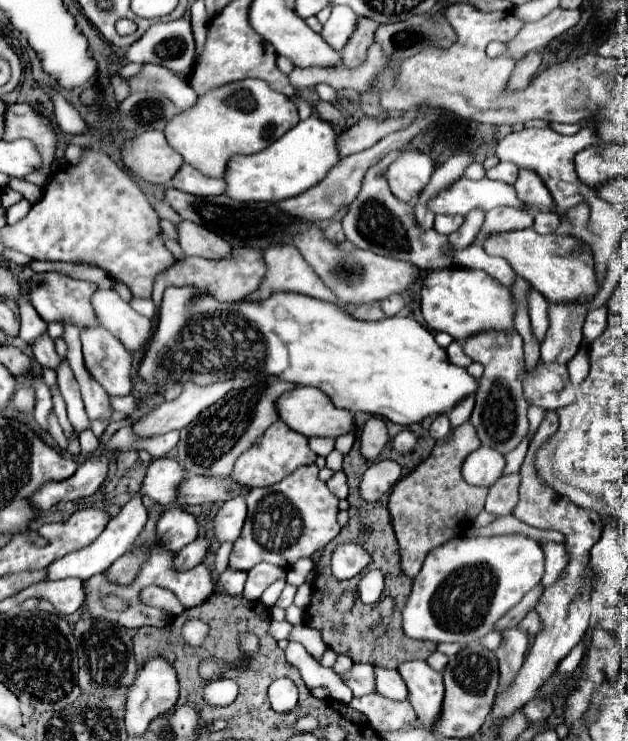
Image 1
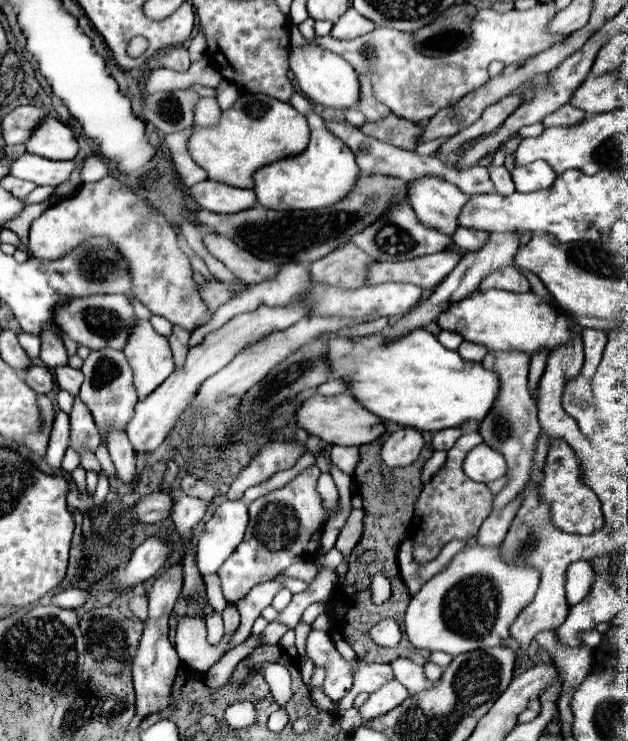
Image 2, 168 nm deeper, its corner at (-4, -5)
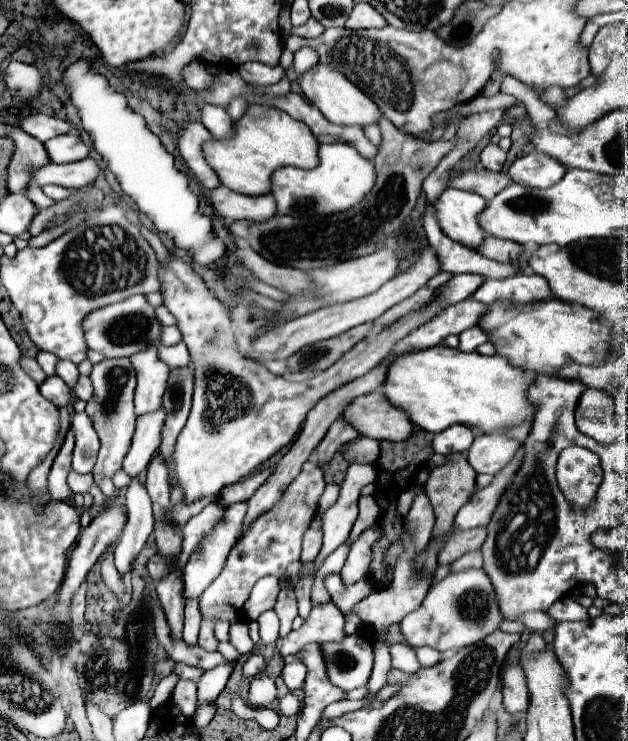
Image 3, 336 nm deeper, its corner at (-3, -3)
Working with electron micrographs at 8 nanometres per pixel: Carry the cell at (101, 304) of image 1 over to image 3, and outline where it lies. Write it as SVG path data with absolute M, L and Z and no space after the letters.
M149 344L141 352L131 356L131 364L137 372L137 388L135 388L135 414L153 412L161 406L161 398L167 386L167 376L171 368L159 360L157 346Z

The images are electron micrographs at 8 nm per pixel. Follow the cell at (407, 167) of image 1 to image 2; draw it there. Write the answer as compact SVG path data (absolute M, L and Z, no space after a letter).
M430 176L408 184L408 200L424 226L452 236L460 228L458 214L470 198L450 182Z

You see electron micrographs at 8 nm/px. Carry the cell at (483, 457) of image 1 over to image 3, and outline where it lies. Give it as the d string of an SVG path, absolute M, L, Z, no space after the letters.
M499 432L475 436L467 460L477 474L497 474L515 456L519 444Z

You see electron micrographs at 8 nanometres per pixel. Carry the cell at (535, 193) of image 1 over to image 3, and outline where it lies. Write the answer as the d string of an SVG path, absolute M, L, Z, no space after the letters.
M541 152L517 158L509 168L511 180L525 188L549 188L563 178L563 172L567 172L563 164L555 164L555 160L543 156Z

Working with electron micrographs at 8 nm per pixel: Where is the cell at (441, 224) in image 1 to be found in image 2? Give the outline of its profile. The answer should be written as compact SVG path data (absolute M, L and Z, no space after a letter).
M458 228L456 234L452 236L452 240L460 248L472 252L472 250L480 250L488 242L488 234L480 232L480 230L472 230L472 228Z

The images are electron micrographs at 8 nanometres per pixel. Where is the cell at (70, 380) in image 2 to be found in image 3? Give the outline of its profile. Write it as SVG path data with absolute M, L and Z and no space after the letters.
M79 376L77 384L73 386L73 394L75 394L75 398L87 402L87 400L91 398L91 392L93 392L93 388L91 388L91 380L89 380L87 376Z

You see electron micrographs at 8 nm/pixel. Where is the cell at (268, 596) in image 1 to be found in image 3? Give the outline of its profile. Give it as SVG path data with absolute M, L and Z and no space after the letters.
M280 590L273 608L280 621L279 637L292 630L292 622L298 616L298 605L294 590Z

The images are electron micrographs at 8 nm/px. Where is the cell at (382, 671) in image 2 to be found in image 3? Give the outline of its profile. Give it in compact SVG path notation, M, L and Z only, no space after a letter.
M353 634L341 642L323 644L331 682L343 690L355 690L369 682L373 670L373 648L363 636Z

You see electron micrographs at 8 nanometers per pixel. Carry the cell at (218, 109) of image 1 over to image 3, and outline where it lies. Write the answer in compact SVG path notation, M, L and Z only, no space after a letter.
M251 104L249 110L235 122L233 136L207 140L203 144L203 156L217 172L223 186L239 194L267 194L271 190L271 172L275 168L313 168L313 164L317 164L317 146L319 142L303 122L293 120L287 112L273 106Z

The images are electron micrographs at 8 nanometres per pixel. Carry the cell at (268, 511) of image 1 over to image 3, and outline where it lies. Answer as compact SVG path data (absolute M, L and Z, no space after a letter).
M305 462L299 476L289 484L289 488L283 492L281 500L267 512L263 512L243 534L243 538L233 546L225 568L221 574L207 586L207 590L201 594L201 612L203 612L203 624L199 632L199 646L205 650L217 650L217 638L213 634L213 620L223 618L227 622L237 622L243 618L243 604L249 598L251 588L255 582L263 576L277 576L281 578L287 564L293 560L299 560L301 556L301 540L307 532L315 510L317 500L325 490L325 478L317 464Z

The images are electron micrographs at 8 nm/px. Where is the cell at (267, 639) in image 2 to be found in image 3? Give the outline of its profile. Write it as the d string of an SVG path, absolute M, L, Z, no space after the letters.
M235 660L219 664L219 666L215 666L213 670L207 670L201 676L201 680L199 680L199 704L217 700L219 692L225 688L233 668L235 668Z

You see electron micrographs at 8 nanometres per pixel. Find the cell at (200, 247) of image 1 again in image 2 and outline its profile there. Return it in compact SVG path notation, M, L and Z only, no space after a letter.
M206 234L204 244L210 250L212 256L216 256L228 270L232 270L238 278L242 278L248 284L260 284L268 278L274 278L278 266L274 262L260 260L240 246L236 246L230 238L218 236L218 234Z

